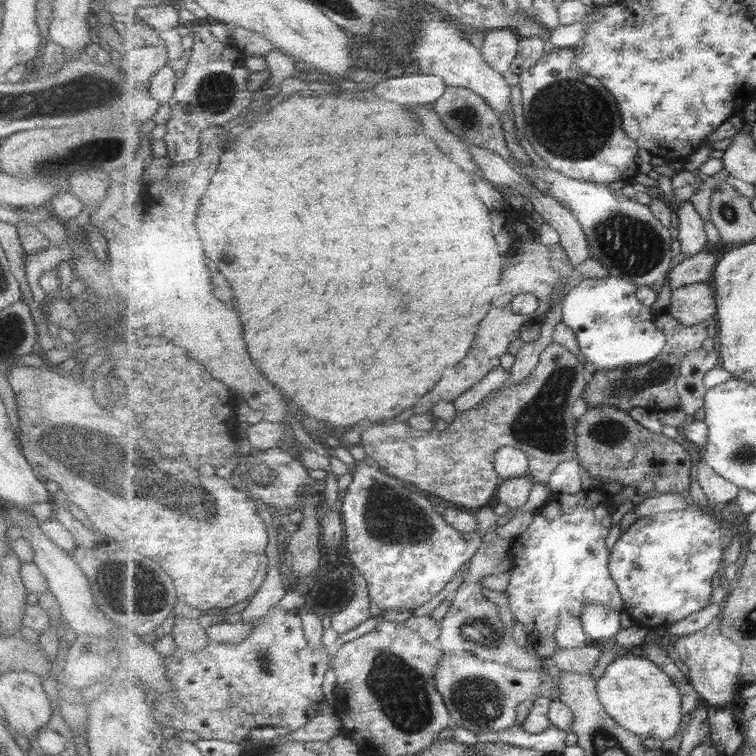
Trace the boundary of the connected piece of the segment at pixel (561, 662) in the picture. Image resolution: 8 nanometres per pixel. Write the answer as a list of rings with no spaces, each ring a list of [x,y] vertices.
[[[592,643],[579,648],[561,648],[557,645],[552,659],[561,672],[579,672],[581,675],[587,675],[601,660],[601,651],[593,647]]]

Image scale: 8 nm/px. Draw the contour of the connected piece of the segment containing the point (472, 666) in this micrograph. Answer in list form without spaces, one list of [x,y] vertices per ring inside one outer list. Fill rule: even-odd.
[[[445,652],[435,670],[435,680],[437,690],[444,696],[445,704],[452,713],[453,722],[475,735],[515,726],[517,706],[533,700],[543,684],[543,677],[535,670],[521,672],[493,661],[481,660],[471,652],[463,652],[461,656]]]

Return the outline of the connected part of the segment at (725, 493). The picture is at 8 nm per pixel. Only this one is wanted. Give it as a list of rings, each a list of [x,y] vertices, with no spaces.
[[[701,457],[697,464],[697,481],[712,507],[721,503],[732,504],[739,496],[739,486],[714,472],[707,464],[704,464]]]

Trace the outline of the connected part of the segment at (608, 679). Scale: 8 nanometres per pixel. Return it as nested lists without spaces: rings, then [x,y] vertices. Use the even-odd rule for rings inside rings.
[[[619,652],[597,682],[600,701],[623,728],[630,730],[642,739],[671,740],[677,736],[683,724],[681,712],[681,692],[673,680],[655,661],[645,656],[633,656]]]

